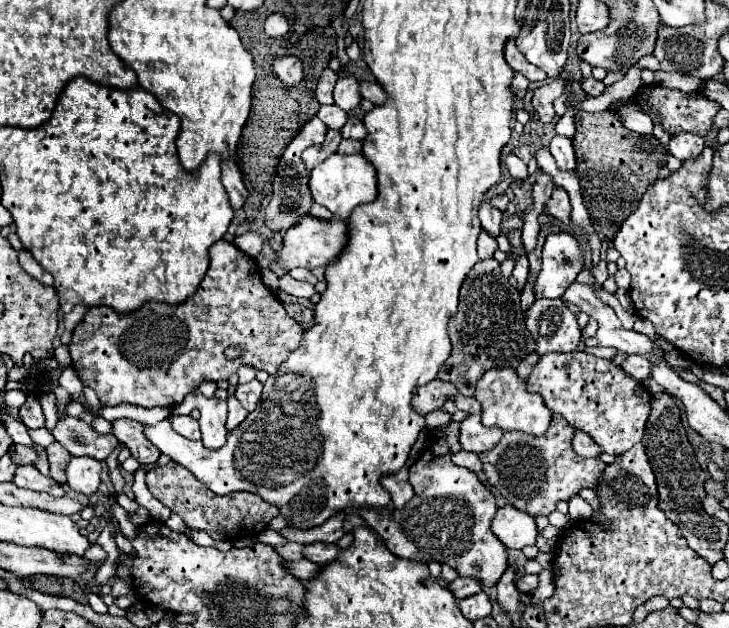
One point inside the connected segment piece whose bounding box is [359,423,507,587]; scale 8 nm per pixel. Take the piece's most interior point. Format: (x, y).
(448, 520)

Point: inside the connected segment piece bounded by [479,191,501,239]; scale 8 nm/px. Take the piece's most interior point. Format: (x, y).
(491, 218)

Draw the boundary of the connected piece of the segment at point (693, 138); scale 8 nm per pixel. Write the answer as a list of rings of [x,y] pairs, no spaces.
[[[681,133],[681,135],[671,137],[671,141],[669,141],[669,153],[673,157],[677,157],[679,161],[693,159],[701,151],[703,151],[703,137],[697,137],[697,135]]]

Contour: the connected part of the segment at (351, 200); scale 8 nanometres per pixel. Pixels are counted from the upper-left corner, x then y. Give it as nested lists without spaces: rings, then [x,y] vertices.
[[[333,153],[329,159],[319,163],[311,171],[309,179],[311,197],[315,203],[327,207],[335,217],[347,219],[349,213],[363,203],[371,203],[377,197],[377,173],[369,167],[369,161],[361,153],[357,155],[337,155]]]

